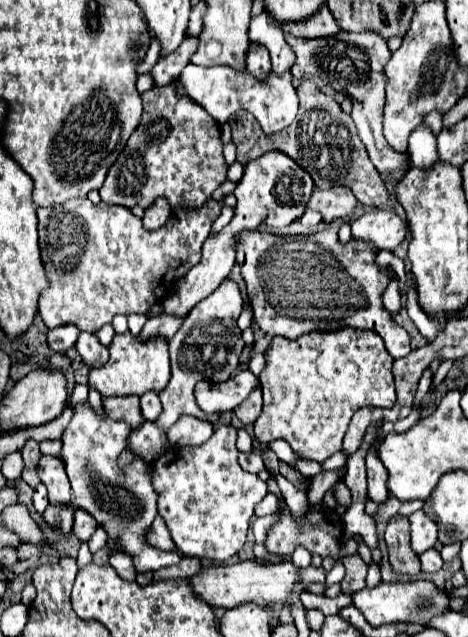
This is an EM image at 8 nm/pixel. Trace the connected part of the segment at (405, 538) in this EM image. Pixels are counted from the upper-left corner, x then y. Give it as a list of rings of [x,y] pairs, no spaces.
[[[391,518],[385,530],[385,542],[389,552],[391,568],[397,574],[417,574],[419,572],[419,556],[409,550],[409,522],[407,518]]]

